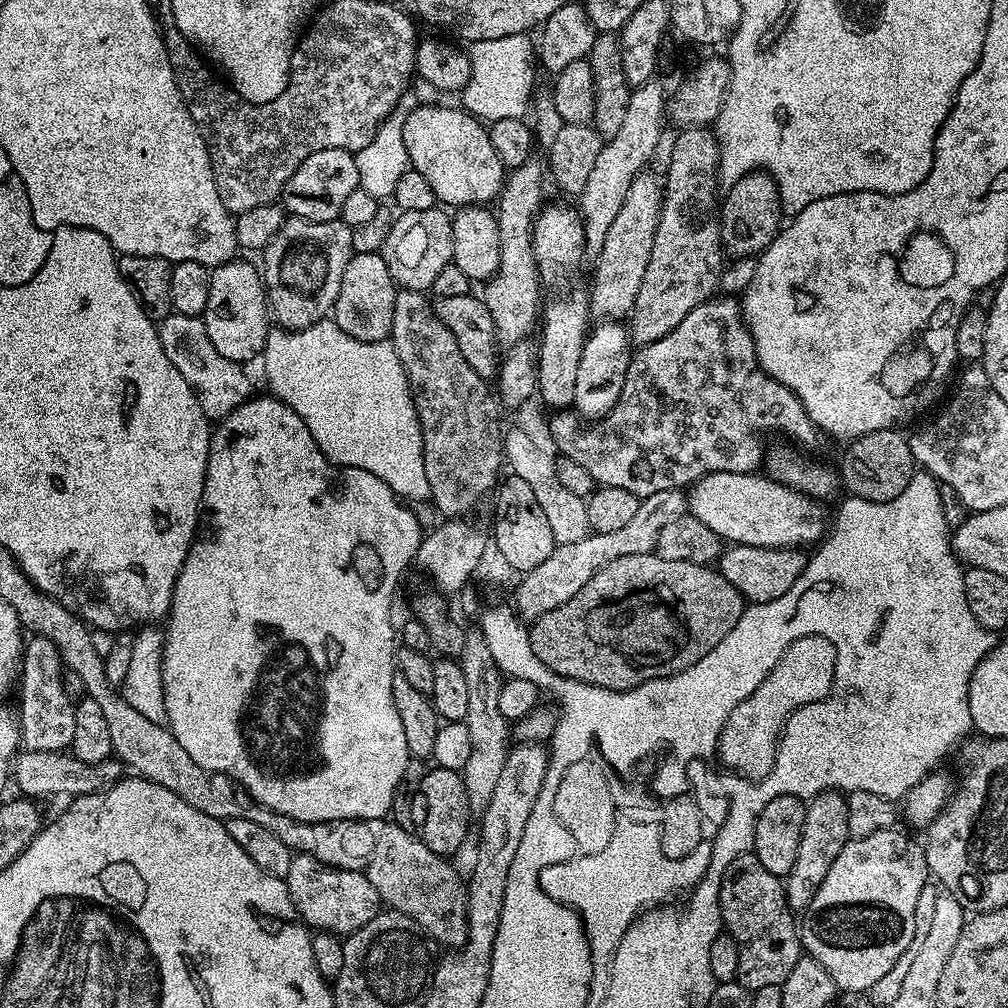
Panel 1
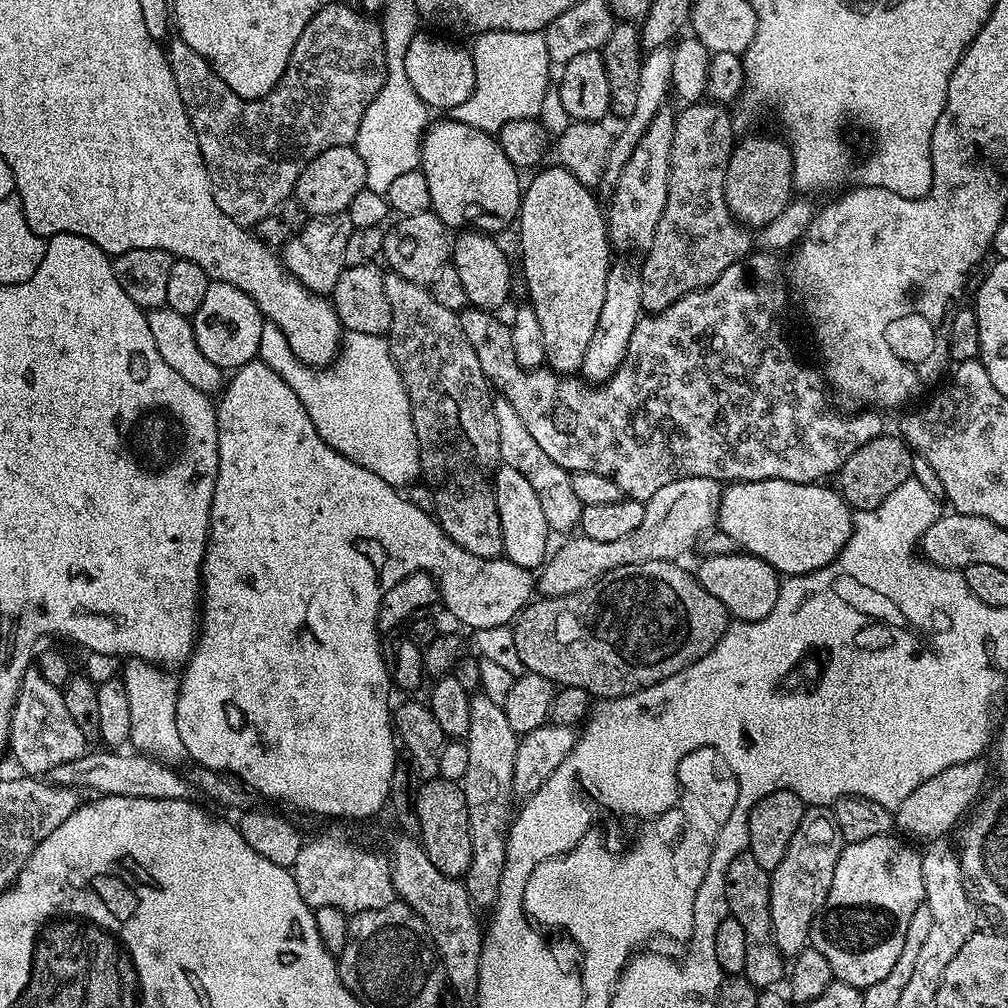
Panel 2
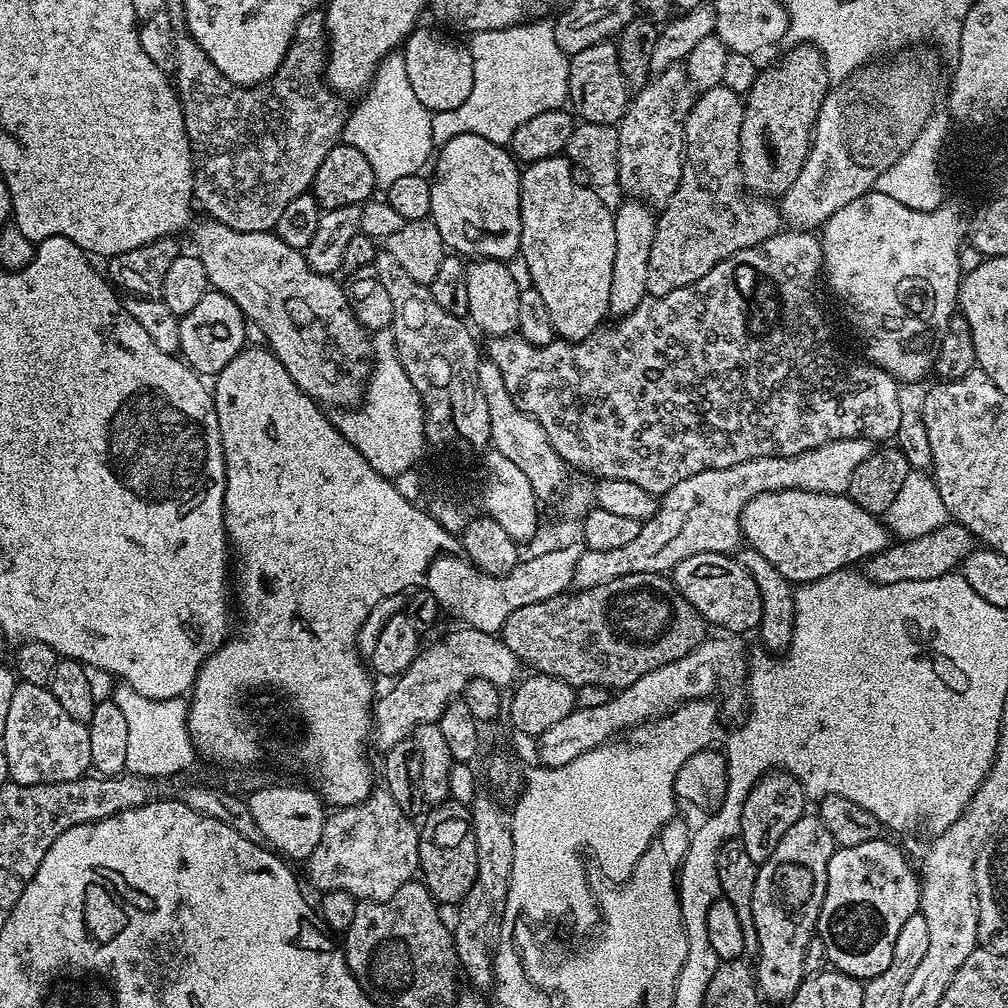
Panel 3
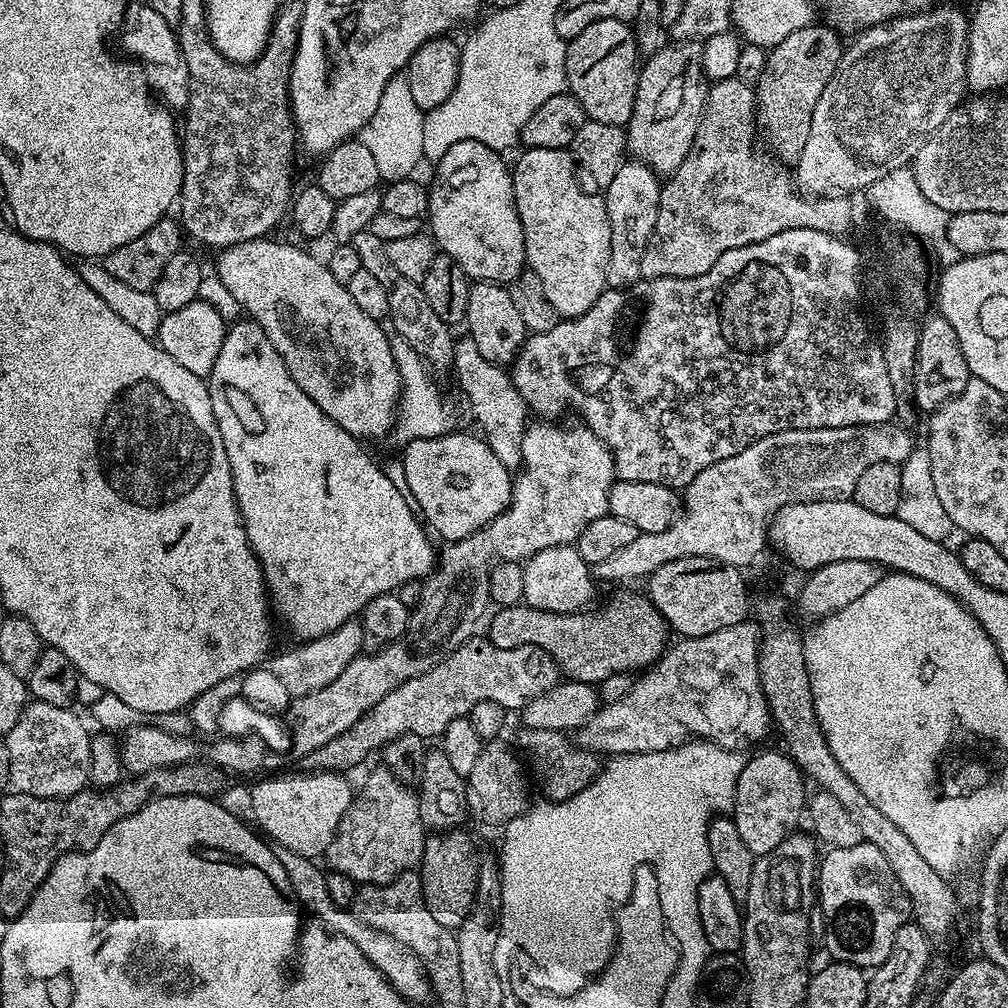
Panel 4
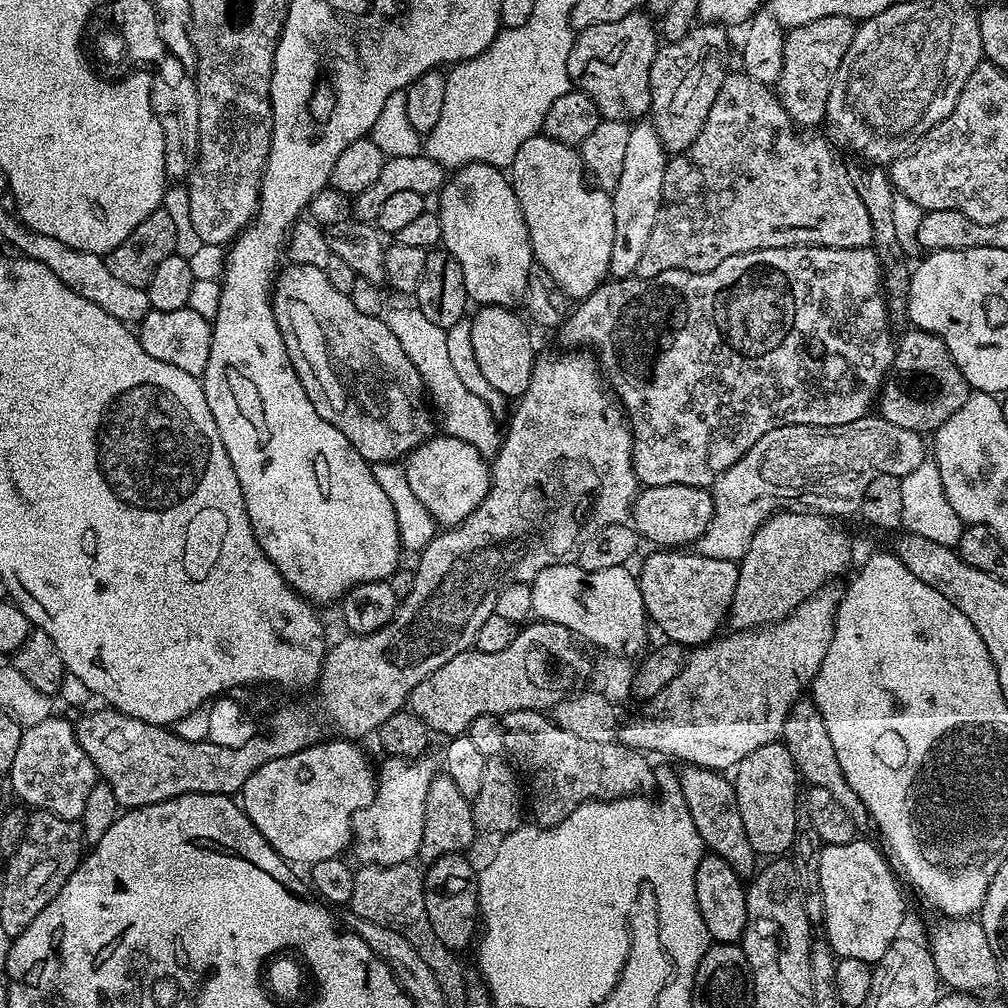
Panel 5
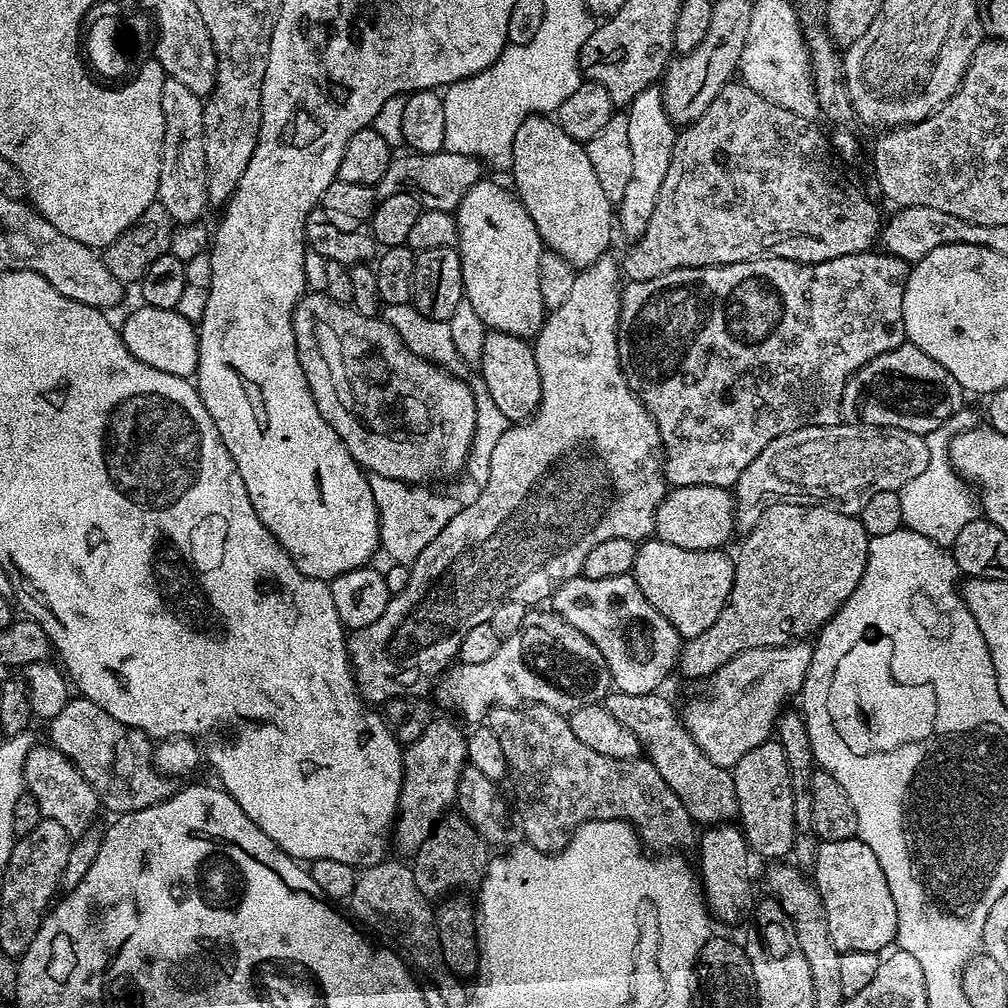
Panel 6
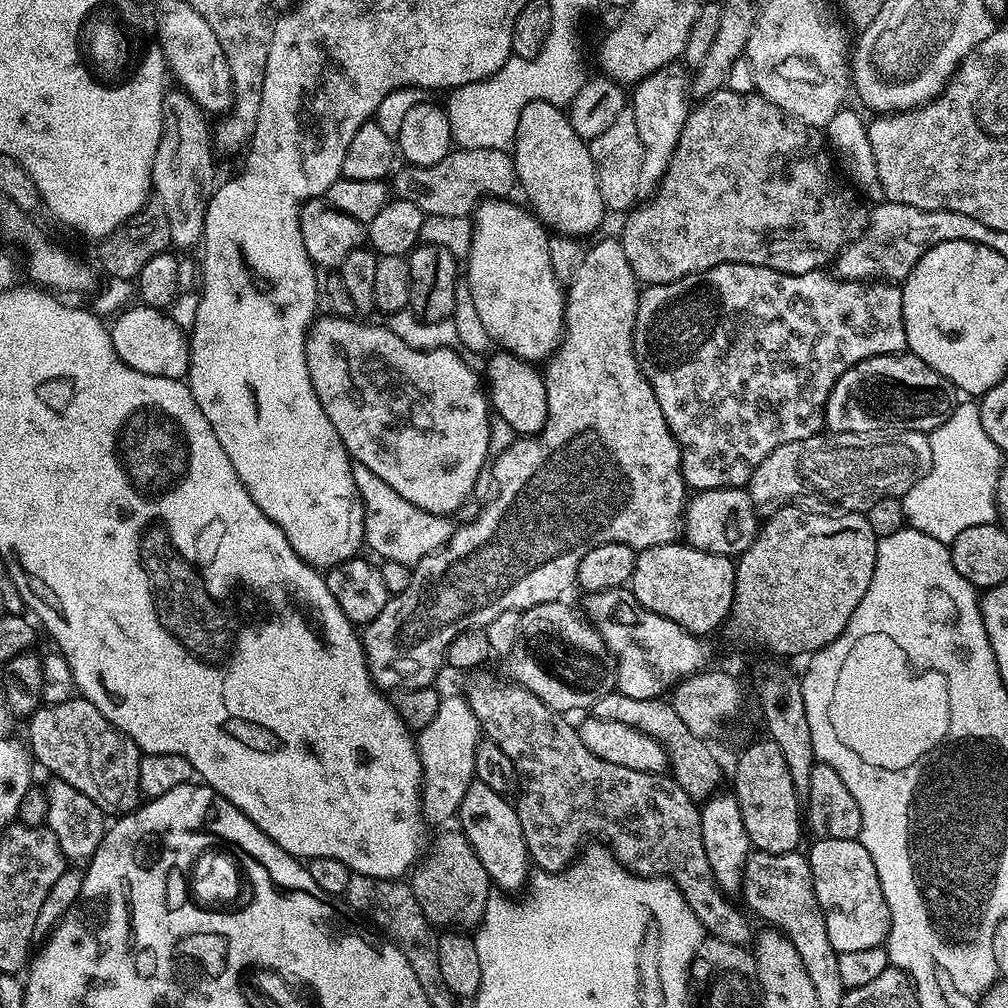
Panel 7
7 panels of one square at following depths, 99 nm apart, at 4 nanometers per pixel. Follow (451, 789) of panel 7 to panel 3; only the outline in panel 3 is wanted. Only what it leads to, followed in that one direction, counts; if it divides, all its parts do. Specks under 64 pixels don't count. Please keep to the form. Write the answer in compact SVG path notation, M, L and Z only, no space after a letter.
M387 790L369 792L363 804L351 804L348 808L337 807L336 812L324 821L324 829L320 835L318 846L306 861L308 874L312 884L320 892L330 890L346 890L346 894L355 896L357 901L385 900L390 894L398 891L406 881L417 875L420 867L418 846L420 845L420 829L417 821L407 816L405 805L398 803Z

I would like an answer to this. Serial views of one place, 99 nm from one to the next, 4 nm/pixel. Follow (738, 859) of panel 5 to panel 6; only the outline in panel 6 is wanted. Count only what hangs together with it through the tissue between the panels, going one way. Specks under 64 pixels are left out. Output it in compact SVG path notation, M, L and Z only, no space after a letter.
M615 690L609 691L602 703L626 730L638 738L643 755L662 774L666 786L682 798L682 806L690 814L690 818L700 826L711 826L732 822L740 815L738 810L738 794L734 790L734 778L731 771L718 762L710 762L706 754L694 742L694 738L684 729L684 721L678 708L675 708L659 691L650 694L626 694Z

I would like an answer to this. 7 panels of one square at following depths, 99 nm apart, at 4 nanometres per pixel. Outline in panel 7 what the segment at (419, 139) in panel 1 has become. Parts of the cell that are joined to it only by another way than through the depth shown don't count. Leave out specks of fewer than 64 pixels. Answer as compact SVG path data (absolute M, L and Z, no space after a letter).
M493 198L477 207L474 213L472 248L468 251L466 283L478 310L478 319L486 326L486 334L503 351L527 362L547 361L560 347L564 334L564 302L562 281L550 266L549 233L545 225L527 207L519 208L508 198Z

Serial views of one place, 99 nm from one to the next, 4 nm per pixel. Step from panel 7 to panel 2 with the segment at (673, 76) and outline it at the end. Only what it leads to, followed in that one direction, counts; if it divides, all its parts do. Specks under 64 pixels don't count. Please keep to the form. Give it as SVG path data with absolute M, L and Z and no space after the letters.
M613 263L608 269L606 278L606 302L602 302L602 314L598 314L598 327L594 330L594 338L590 338L590 346L586 350L586 358L582 362L580 372L587 383L595 386L604 384L622 366L630 346L630 334L634 334L634 326L640 321L640 269L634 263Z

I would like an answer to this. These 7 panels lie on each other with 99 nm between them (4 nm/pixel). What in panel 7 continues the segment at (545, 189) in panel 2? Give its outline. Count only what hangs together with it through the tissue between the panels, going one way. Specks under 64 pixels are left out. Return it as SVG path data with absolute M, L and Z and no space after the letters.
M539 100L525 106L518 118L515 148L514 159L519 191L522 190L528 195L527 203L541 224L547 226L553 233L577 237L594 231L603 222L606 209L602 202L602 194L598 190L598 178L594 162L590 158L588 144L578 134L574 134L574 126L570 126L568 113L561 105Z

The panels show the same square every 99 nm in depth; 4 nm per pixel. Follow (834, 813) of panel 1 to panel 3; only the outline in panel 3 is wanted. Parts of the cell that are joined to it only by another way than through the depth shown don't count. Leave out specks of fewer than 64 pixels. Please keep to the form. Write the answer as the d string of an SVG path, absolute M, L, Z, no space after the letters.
M805 814L782 834L782 842L774 846L774 854L756 869L752 917L758 934L755 955L760 961L754 964L754 975L757 989L765 1001L787 1002L804 981L803 959L807 943L820 922L826 874L837 847L830 830L826 830L826 822L822 822L819 815Z

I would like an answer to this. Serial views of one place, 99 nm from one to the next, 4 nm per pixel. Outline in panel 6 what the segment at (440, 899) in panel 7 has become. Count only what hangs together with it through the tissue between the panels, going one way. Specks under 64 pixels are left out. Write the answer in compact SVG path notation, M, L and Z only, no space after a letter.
M445 814L433 824L432 833L411 857L410 867L418 890L422 890L428 901L436 902L449 894L459 893L456 892L459 888L475 889L488 869L489 859L489 845L481 840L475 826L459 814Z

